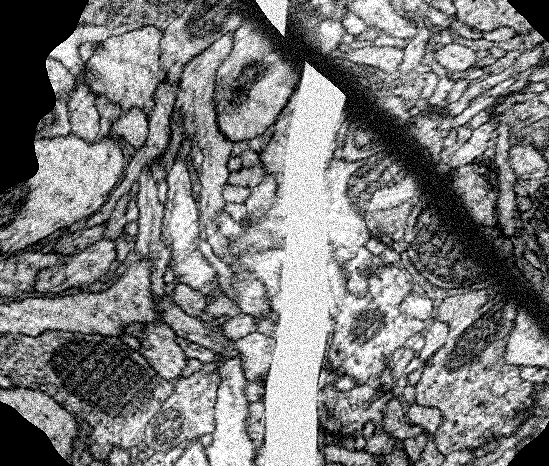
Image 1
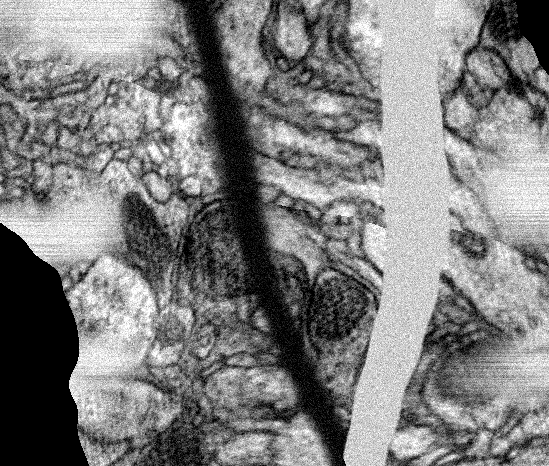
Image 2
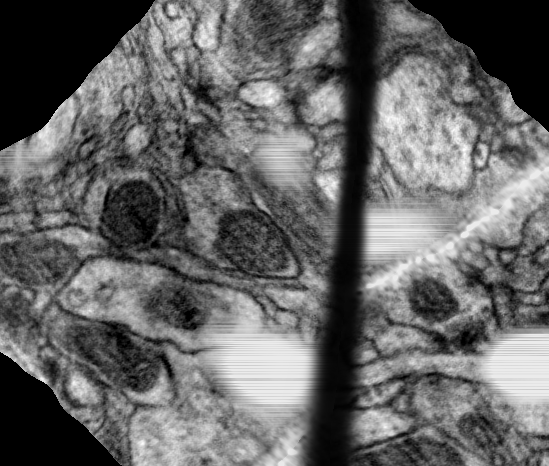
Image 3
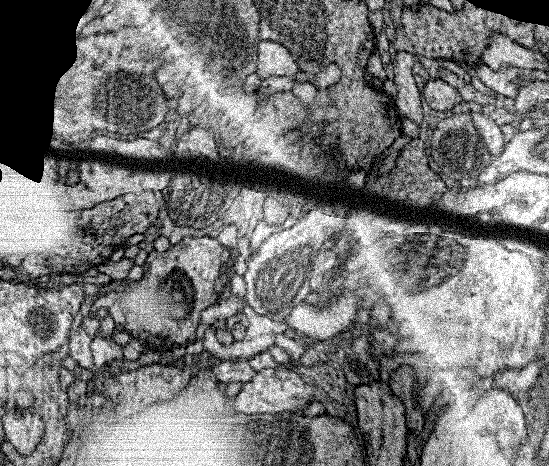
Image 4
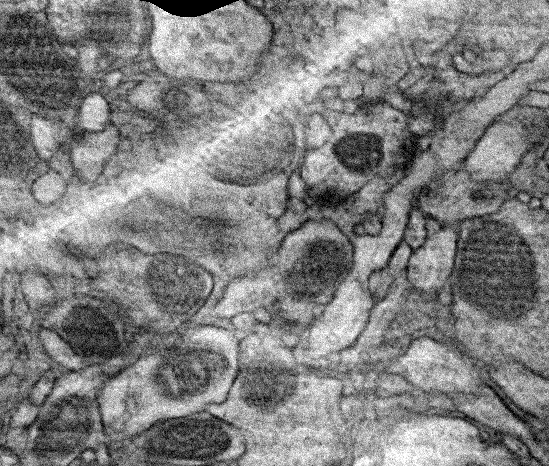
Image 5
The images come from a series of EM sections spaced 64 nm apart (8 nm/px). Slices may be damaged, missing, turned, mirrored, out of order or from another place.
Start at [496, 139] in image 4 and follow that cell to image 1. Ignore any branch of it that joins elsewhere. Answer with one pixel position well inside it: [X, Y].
[388, 59]

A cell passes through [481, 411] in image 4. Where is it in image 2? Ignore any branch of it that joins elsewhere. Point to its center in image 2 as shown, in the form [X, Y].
[485, 67]

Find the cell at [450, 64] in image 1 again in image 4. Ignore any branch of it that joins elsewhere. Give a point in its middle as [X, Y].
[439, 95]

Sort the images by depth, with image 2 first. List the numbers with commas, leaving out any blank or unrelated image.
2, 1, 3, 5, 4

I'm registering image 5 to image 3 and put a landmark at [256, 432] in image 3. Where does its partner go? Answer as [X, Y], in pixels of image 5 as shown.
[315, 408]

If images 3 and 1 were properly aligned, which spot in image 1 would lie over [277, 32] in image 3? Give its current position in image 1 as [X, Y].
[544, 139]

